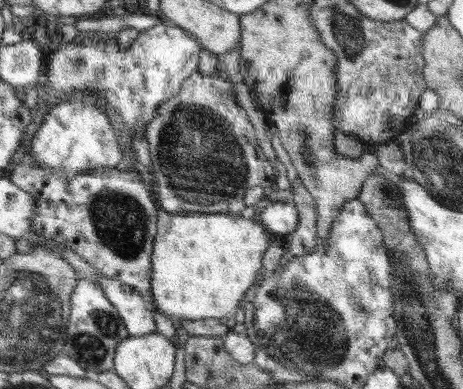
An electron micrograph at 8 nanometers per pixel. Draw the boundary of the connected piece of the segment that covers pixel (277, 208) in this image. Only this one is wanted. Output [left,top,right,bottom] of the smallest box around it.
[259,201,299,235]

